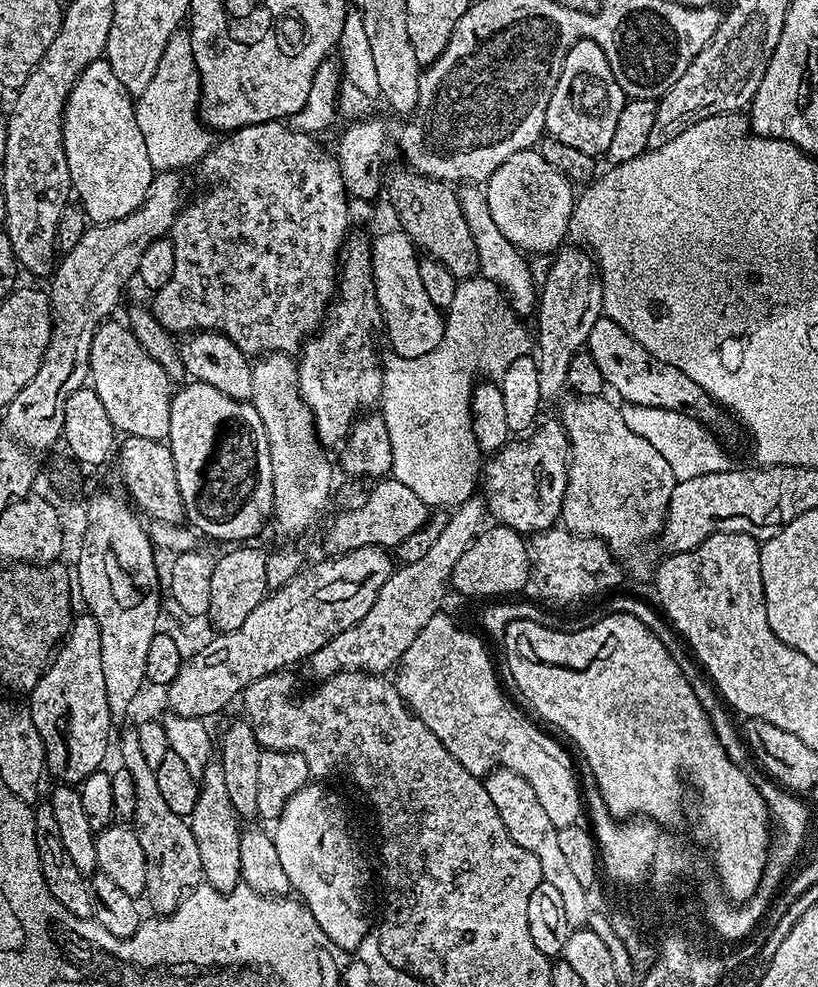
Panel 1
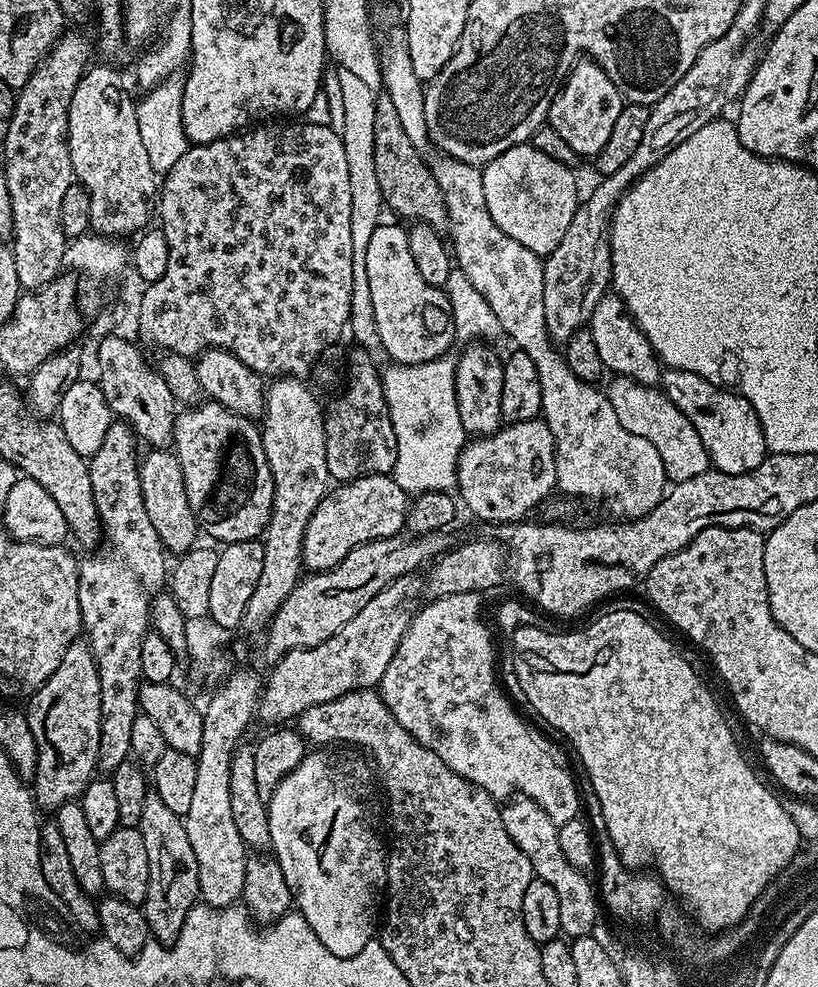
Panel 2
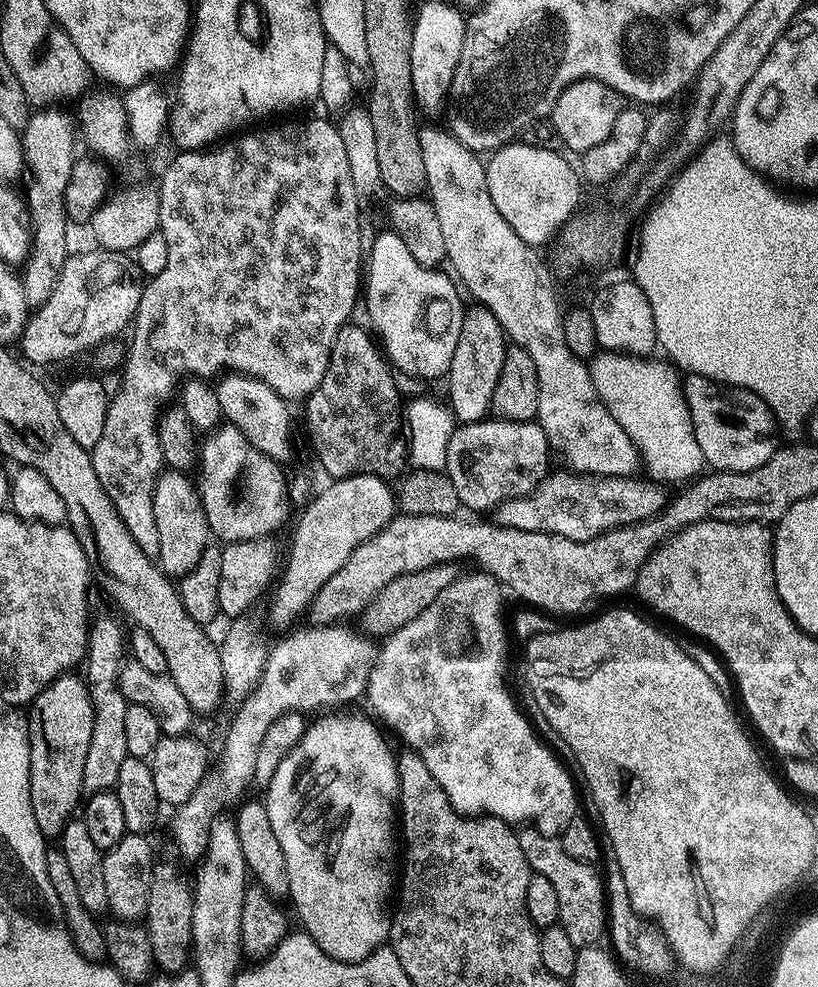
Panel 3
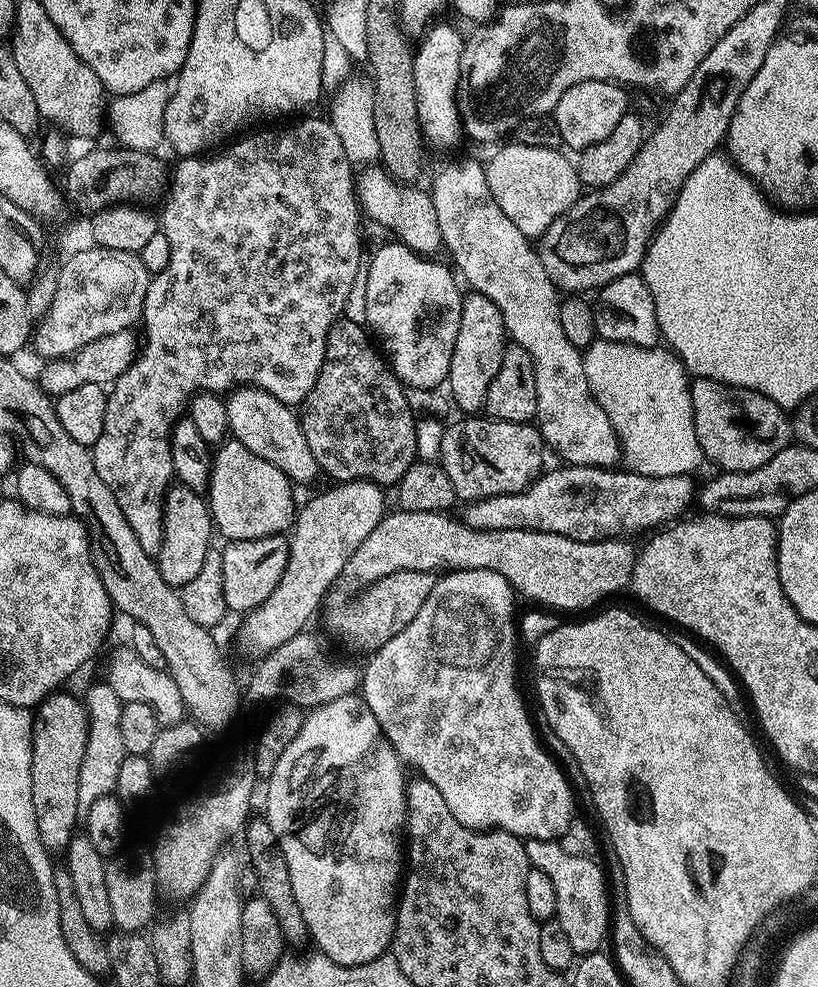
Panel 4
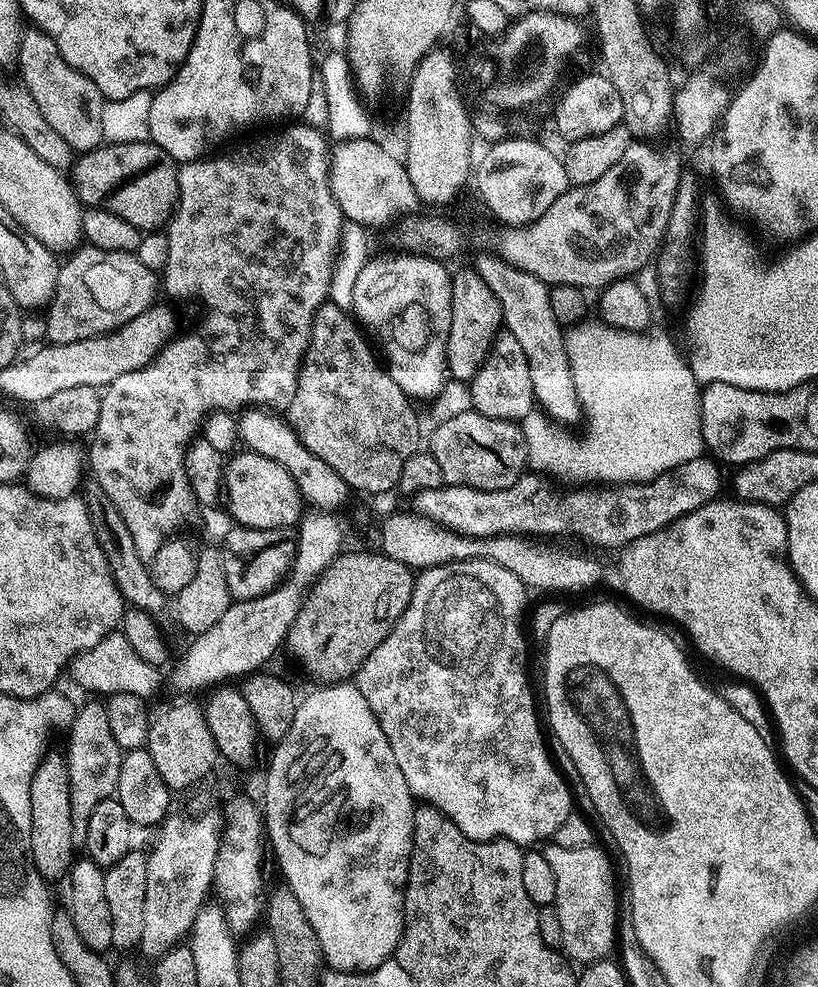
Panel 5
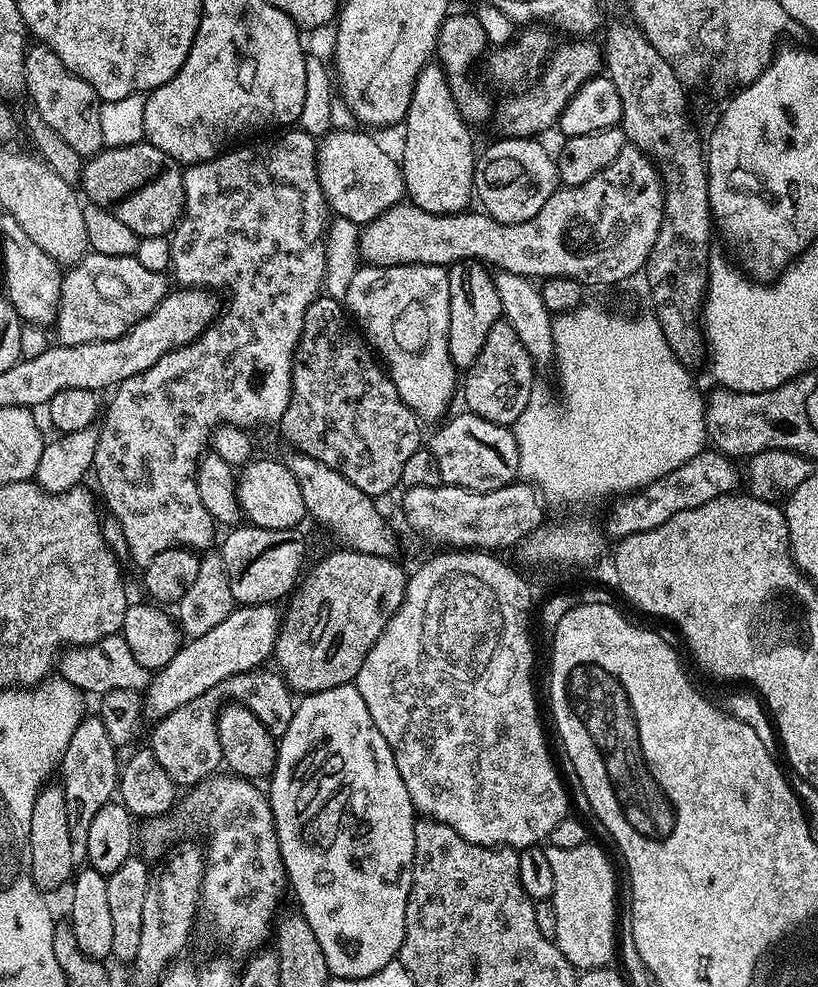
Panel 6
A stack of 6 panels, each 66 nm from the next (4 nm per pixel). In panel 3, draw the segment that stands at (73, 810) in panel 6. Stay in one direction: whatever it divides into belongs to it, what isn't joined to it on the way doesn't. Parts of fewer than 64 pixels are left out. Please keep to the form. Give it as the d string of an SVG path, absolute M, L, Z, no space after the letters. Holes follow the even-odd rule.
M100 616L91 621L88 629L86 665L88 693L94 706L94 734L90 734L90 751L86 753L86 766L82 782L89 793L115 789L118 769L129 756L126 750L126 710L129 703L120 689L120 669L126 663L126 628L112 616Z

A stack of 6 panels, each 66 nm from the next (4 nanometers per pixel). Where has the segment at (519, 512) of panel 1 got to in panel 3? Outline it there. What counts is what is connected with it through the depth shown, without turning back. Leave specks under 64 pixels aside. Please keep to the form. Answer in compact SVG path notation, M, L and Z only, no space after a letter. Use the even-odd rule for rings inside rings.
M485 418L474 422L473 424L460 424L459 426L453 427L452 438L448 443L448 450L446 456L446 462L444 468L446 469L446 475L450 478L450 482L454 482L454 490L458 490L458 498L460 499L461 505L465 509L473 508L473 513L484 514L489 510L495 510L504 504L508 500L517 500L520 496L528 496L534 491L540 483L543 482L545 476L549 475L550 467L548 468L548 456L550 457L550 449L548 446L548 439L543 430L541 430L539 423L529 422L526 424L519 424L518 422L510 422L509 420L501 420L499 418Z

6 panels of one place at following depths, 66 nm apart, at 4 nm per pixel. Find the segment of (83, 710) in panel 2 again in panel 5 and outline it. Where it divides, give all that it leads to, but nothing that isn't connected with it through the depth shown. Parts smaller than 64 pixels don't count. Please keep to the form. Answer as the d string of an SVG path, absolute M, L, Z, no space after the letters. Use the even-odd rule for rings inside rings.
M45 751L40 757L40 764L34 770L34 778L30 782L30 848L34 854L35 865L46 878L52 876L63 877L74 863L72 851L77 851L78 845L74 842L74 826L70 826L70 770L68 757L63 751Z

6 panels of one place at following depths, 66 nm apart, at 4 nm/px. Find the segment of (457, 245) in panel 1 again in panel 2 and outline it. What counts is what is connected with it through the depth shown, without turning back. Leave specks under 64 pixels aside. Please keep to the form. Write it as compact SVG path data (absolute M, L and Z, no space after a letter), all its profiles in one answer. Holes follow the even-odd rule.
M386 94L376 97L373 134L374 169L381 186L383 203L389 209L392 207L398 215L405 216L400 217L405 221L429 224L437 230L443 229L448 223L448 211L442 198L442 190L438 190L438 182L434 178L429 161L420 157L423 156L421 149L416 148L414 142L410 142L406 130L402 130L398 110Z

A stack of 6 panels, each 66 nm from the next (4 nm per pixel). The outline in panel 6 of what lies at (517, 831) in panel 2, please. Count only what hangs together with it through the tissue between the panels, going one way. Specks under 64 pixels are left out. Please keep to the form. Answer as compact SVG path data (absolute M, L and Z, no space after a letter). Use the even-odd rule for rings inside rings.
M595 842L570 849L544 848L554 874L552 905L558 918L555 942L577 970L603 968L613 963L618 952L616 924L616 872L608 856Z

